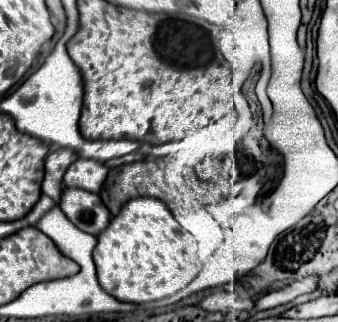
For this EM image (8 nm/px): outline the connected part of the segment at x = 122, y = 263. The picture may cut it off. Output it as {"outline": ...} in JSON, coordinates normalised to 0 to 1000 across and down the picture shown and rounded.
{"outline":[[[405,612],[364,637],[322,705],[293,730],[275,780],[299,891],[352,935],[435,941],[506,922],[553,891],[595,842],[583,755],[571,730],[541,724],[494,637],[453,612]]]}

